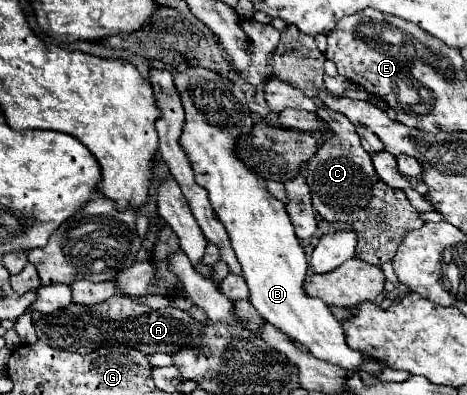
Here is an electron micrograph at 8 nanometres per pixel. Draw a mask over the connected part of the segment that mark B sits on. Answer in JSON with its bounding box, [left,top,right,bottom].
[175,66,383,378]

